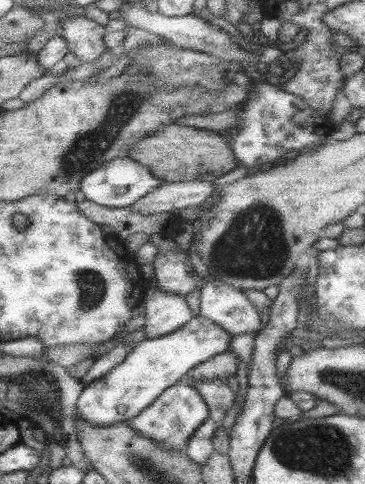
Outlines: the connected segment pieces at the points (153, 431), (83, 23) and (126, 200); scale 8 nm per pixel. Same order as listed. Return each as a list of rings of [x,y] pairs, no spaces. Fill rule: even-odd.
[[[184,381],[166,388],[152,404],[149,404],[142,412],[129,420],[129,425],[142,436],[151,438],[161,448],[167,450],[186,450],[192,435],[208,419],[209,410],[204,399],[198,391]]]
[[[71,16],[61,24],[61,34],[79,64],[94,62],[107,51],[104,43],[105,26],[85,16]]]
[[[128,156],[102,164],[99,168],[88,173],[80,183],[80,190],[85,198],[94,204],[106,208],[124,208],[133,205],[145,197],[153,188],[160,186],[165,180],[160,180],[151,174],[148,168],[142,167],[137,161]]]

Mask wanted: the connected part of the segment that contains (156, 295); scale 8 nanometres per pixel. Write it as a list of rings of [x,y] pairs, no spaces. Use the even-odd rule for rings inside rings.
[[[150,284],[143,292],[142,306],[145,315],[142,329],[146,339],[176,332],[193,317],[184,296],[158,290]]]

